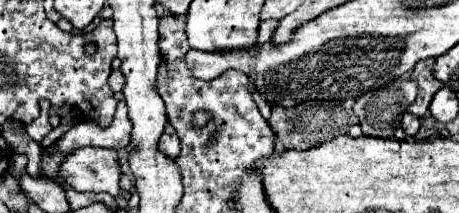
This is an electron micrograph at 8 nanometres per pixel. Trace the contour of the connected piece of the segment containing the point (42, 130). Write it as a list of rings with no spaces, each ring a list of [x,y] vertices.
[[[40,99],[39,105],[41,108],[41,116],[39,116],[37,120],[33,120],[31,124],[27,124],[27,126],[25,126],[25,132],[27,132],[33,140],[37,140],[37,142],[41,142],[41,140],[43,140],[43,136],[51,132],[48,113],[49,101],[47,99]]]

